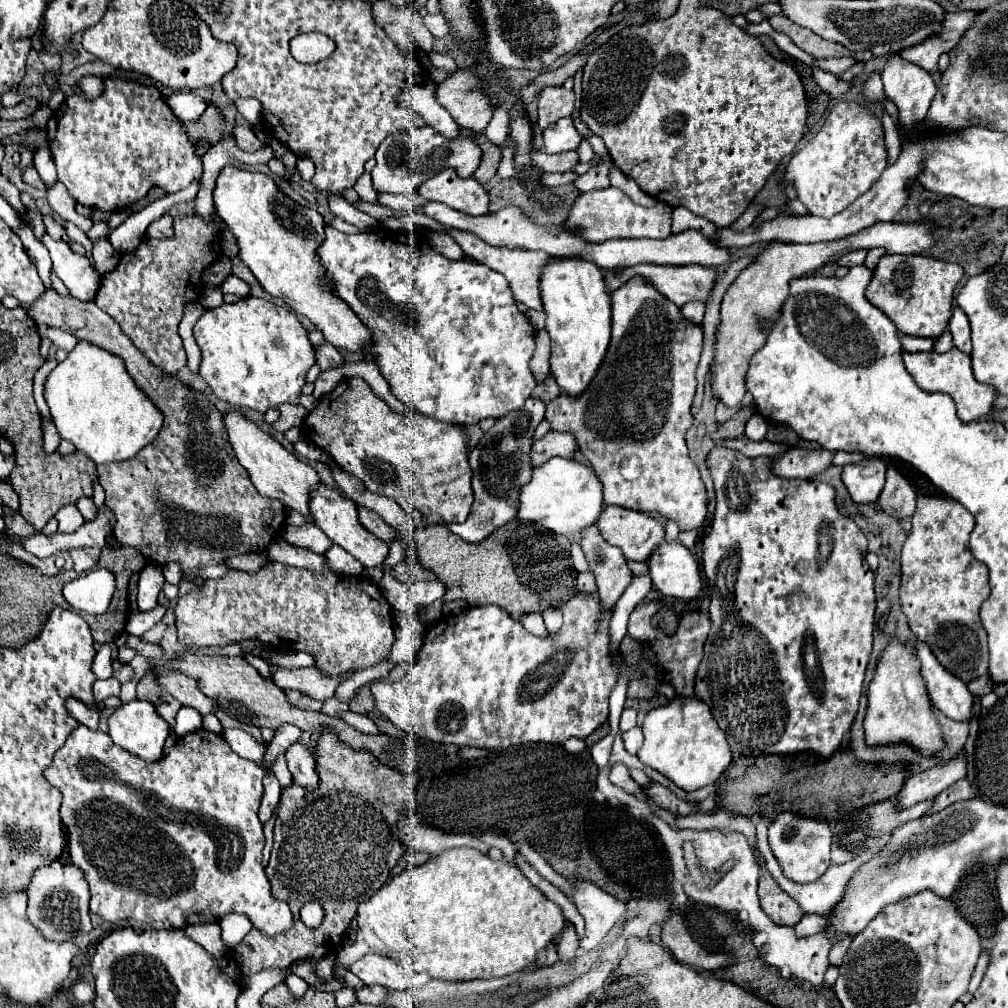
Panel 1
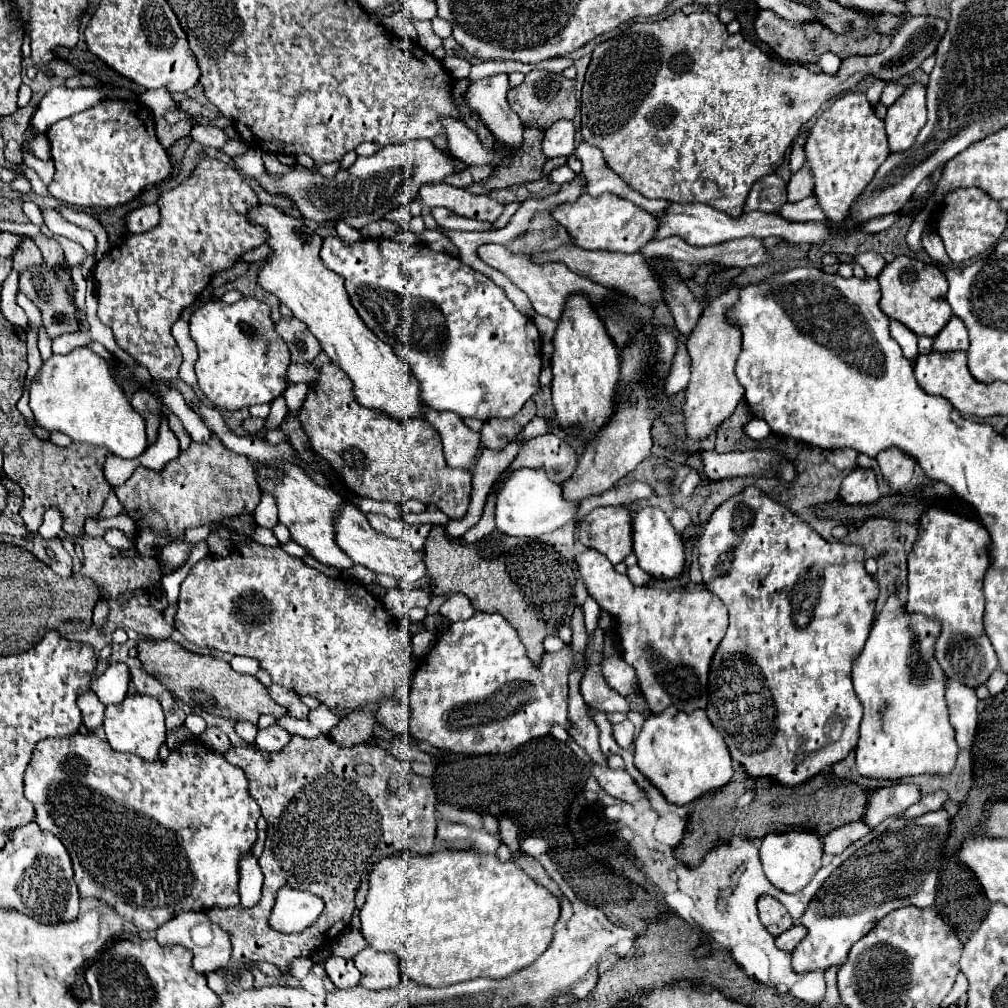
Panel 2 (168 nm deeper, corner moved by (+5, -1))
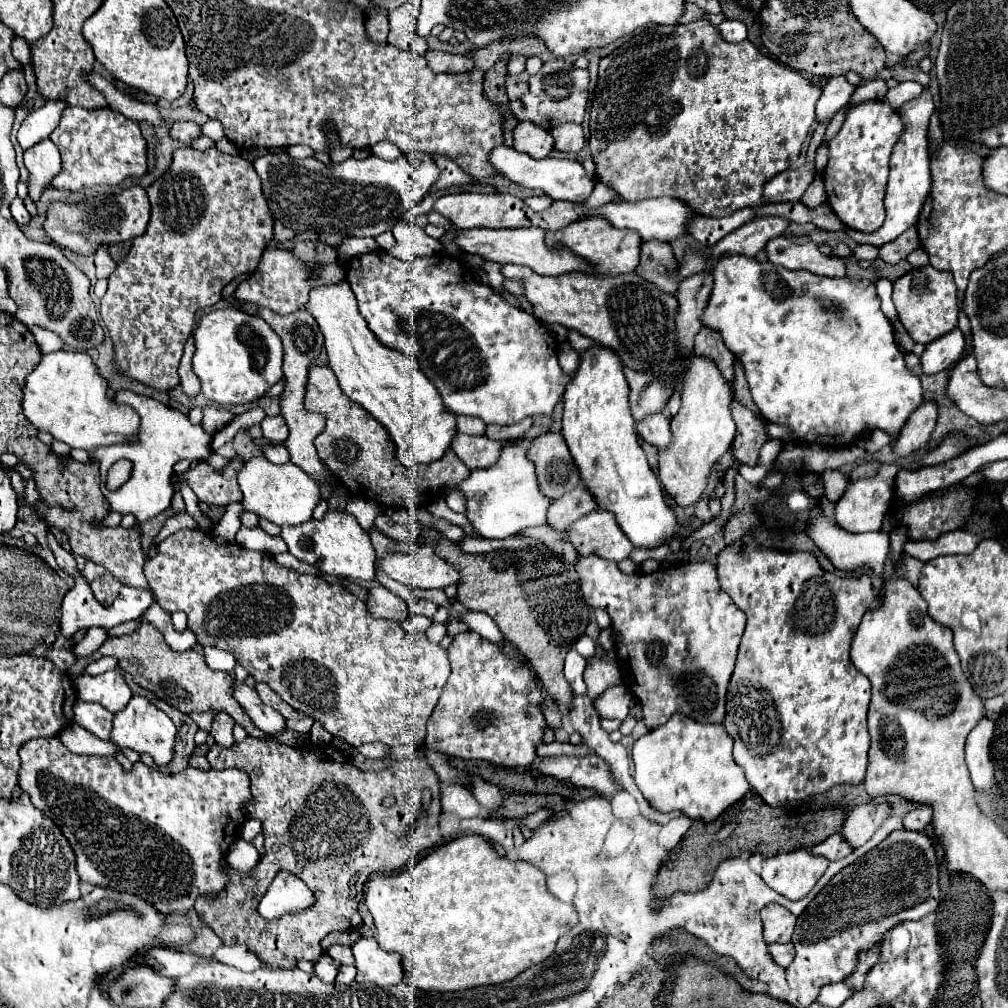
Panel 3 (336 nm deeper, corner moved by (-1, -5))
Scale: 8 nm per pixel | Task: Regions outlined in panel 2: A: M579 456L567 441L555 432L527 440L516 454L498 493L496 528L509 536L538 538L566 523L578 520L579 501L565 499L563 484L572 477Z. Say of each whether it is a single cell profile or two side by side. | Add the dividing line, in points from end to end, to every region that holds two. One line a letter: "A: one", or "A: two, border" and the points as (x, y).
A: two, border (508, 473), (523, 467), (542, 467), (551, 479), (562, 484)

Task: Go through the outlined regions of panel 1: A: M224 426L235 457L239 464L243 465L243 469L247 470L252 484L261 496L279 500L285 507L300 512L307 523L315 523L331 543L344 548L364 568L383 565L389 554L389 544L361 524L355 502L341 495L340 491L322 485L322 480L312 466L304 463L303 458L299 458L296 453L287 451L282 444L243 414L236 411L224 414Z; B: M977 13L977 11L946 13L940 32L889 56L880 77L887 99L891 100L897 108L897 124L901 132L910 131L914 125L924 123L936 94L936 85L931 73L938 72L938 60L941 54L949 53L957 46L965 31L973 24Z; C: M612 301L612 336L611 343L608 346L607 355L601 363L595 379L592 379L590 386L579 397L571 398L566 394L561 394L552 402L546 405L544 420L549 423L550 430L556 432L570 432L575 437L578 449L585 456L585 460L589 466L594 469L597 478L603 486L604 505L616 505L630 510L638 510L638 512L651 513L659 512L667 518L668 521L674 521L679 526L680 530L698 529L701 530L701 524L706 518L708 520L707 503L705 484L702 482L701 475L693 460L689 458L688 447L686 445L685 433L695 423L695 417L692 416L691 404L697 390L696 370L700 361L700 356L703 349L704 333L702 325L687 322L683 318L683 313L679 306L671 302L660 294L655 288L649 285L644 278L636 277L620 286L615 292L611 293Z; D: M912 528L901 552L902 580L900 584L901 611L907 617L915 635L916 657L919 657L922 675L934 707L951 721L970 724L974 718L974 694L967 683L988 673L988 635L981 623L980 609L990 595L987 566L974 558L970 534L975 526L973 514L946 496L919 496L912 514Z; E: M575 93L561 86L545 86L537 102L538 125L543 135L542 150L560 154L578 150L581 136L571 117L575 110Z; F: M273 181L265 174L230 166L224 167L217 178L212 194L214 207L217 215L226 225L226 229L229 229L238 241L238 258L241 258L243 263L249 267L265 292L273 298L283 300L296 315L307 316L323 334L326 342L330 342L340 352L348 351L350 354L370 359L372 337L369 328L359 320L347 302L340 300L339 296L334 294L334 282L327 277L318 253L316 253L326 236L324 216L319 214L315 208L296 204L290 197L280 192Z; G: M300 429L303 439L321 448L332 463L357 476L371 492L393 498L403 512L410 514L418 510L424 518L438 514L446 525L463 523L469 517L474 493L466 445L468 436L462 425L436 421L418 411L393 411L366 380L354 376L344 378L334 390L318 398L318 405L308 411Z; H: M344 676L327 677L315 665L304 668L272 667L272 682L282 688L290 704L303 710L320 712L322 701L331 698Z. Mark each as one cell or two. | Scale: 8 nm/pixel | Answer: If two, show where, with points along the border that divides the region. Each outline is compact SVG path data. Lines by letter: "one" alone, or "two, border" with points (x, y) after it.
A: two, border (321, 485), (310, 494), (308, 502), (308, 508), (314, 522)
B: two, border (898, 52), (904, 59), (915, 63), (930, 73)
C: one
D: two, border (917, 640), (923, 641), (929, 647), (936, 660), (945, 669), (966, 683)
E: two, border (570, 117), (560, 117), (541, 130)
F: one
G: one
H: two, border (284, 691), (287, 688), (295, 689), (321, 701)

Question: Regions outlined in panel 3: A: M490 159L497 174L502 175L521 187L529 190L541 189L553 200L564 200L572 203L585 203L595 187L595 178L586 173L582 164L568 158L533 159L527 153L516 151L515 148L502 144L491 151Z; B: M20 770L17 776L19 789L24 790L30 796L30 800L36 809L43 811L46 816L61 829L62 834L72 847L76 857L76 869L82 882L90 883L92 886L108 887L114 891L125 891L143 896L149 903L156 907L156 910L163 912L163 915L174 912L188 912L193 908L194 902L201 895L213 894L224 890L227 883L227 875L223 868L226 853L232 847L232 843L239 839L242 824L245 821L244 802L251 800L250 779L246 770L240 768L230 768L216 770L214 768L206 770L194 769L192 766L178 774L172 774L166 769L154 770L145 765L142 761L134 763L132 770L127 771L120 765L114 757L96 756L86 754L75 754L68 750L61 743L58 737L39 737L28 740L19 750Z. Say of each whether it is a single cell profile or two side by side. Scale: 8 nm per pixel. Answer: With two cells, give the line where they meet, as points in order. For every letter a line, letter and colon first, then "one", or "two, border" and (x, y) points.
A: one
B: one

